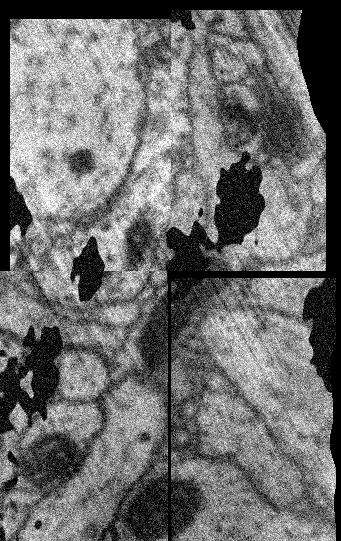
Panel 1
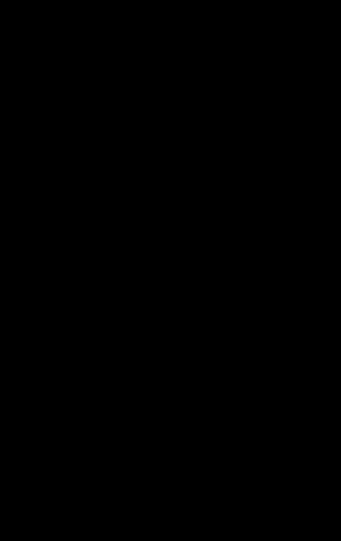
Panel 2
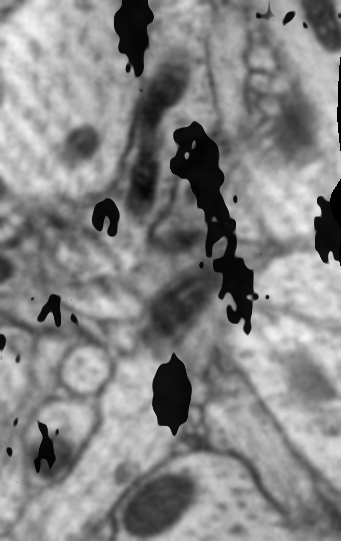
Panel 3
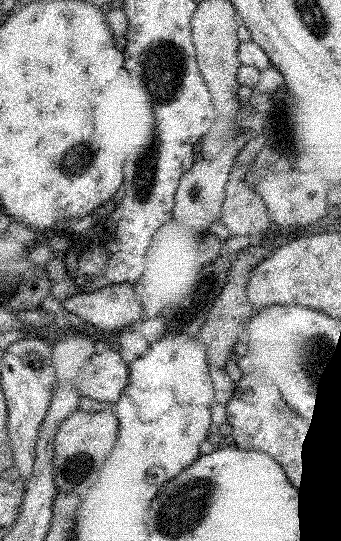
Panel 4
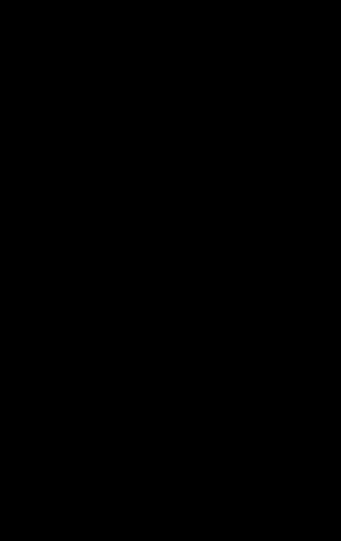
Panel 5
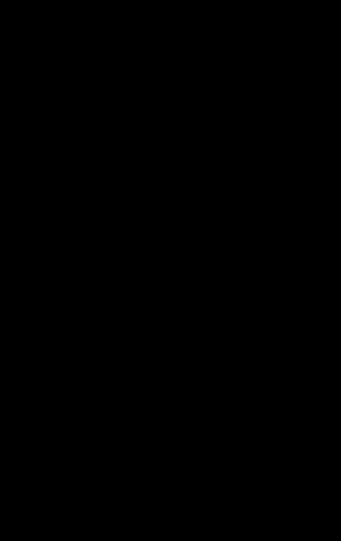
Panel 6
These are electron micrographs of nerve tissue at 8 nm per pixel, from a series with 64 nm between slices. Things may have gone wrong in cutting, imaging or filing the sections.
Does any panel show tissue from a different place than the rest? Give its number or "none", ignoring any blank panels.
none

